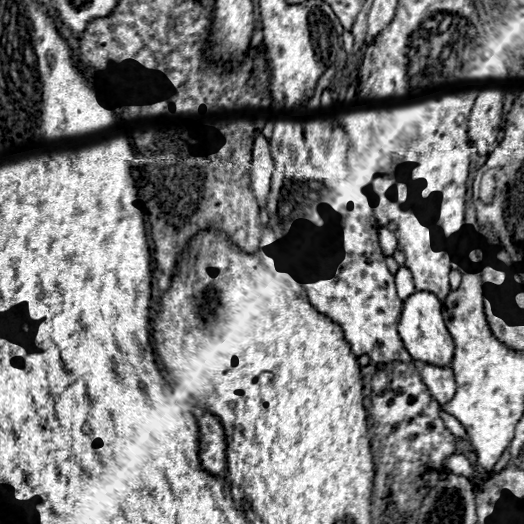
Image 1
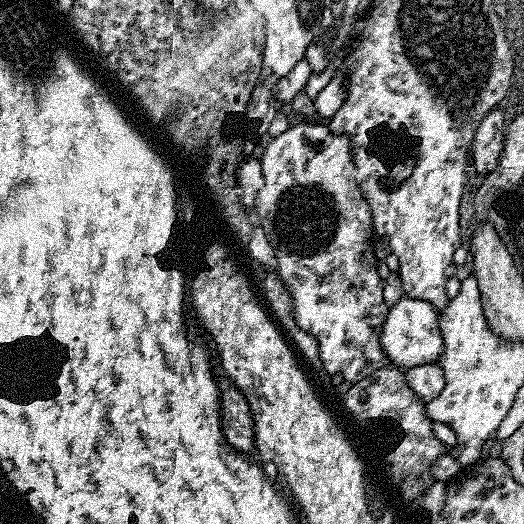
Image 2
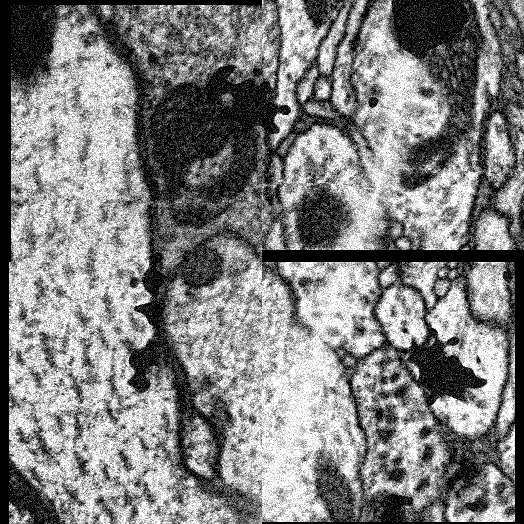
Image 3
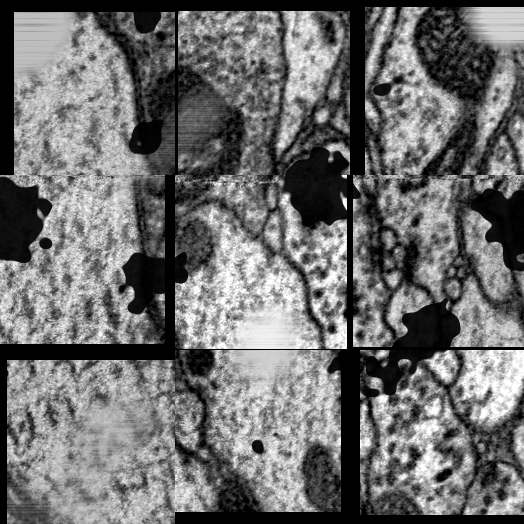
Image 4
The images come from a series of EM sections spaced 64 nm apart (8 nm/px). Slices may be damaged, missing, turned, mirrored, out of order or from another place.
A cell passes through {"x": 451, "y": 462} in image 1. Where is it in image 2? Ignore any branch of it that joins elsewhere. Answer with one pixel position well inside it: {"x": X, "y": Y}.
{"x": 445, "y": 467}

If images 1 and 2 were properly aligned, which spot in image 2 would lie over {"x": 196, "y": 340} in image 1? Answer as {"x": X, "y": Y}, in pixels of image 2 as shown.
{"x": 230, "y": 299}

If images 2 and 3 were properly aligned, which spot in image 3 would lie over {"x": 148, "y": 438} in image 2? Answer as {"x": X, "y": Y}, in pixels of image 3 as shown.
{"x": 126, "y": 439}

